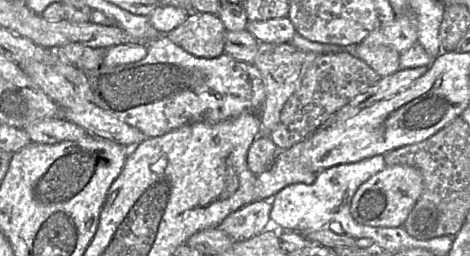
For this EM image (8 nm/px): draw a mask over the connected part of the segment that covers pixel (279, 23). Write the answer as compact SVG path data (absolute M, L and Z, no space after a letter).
M288 17L274 18L265 21L249 20L246 30L260 43L290 43L297 32Z

